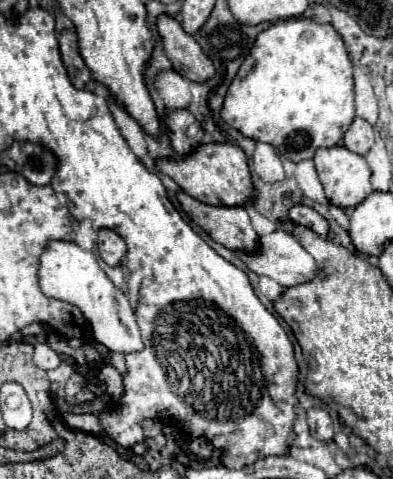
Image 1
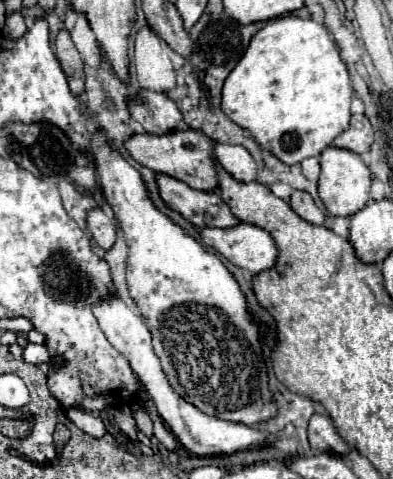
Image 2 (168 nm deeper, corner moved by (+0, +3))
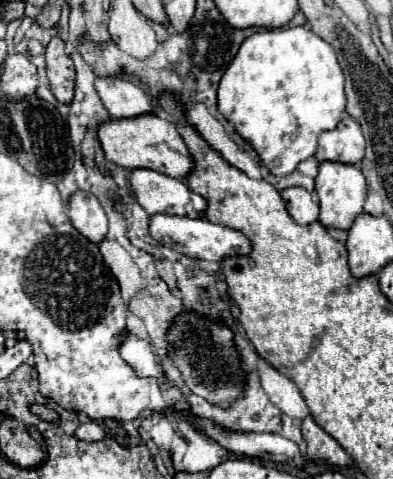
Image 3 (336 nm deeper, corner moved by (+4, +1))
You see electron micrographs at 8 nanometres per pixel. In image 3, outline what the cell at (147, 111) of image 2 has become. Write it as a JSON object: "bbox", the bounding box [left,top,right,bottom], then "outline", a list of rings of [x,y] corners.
{"bbox":[95,76,153,118],"outline":[[[99,76],[95,78],[95,90],[111,118],[133,118],[153,110],[151,98],[139,86],[123,78]]]}

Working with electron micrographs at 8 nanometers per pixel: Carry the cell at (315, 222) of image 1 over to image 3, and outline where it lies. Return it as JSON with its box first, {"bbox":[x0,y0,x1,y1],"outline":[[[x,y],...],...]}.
{"bbox":[281,188,319,224],"outline":[[[285,188],[281,192],[281,198],[285,200],[287,212],[291,218],[299,224],[311,224],[317,222],[319,216],[319,204],[313,200],[313,196],[305,188]]]}

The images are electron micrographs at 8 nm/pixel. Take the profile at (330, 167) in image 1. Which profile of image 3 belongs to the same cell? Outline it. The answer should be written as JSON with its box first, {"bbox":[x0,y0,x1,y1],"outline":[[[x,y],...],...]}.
{"bbox":[315,162,367,230],"outline":[[[321,162],[319,174],[315,178],[315,192],[319,196],[319,208],[321,208],[319,222],[325,228],[349,230],[355,218],[363,212],[363,204],[367,196],[367,182],[357,166],[339,164],[339,162]]]}

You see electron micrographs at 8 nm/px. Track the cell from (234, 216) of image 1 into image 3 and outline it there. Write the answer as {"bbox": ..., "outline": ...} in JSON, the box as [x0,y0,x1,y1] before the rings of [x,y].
{"bbox":[129,170,207,218],"outline":[[[131,170],[129,184],[135,200],[147,210],[147,214],[177,214],[201,218],[207,208],[205,198],[191,192],[185,182],[157,170]]]}

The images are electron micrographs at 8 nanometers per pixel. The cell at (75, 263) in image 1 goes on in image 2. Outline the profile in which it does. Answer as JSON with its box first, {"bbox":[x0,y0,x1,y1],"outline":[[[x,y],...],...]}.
{"bbox":[91,296,271,458],"outline":[[[105,296],[105,298],[97,298],[93,302],[91,310],[93,310],[93,314],[95,314],[97,322],[99,322],[99,328],[105,334],[105,338],[111,342],[111,346],[115,350],[119,350],[129,360],[133,372],[145,384],[151,400],[155,402],[161,418],[165,420],[165,424],[171,428],[171,432],[177,436],[177,440],[183,444],[183,448],[189,454],[199,456],[199,458],[219,456],[219,454],[233,454],[237,450],[263,446],[263,444],[267,444],[271,440],[271,434],[267,430],[247,428],[243,424],[231,424],[231,422],[219,420],[215,416],[205,416],[193,404],[187,404],[179,394],[175,394],[171,390],[171,386],[167,384],[167,378],[163,376],[159,358],[155,356],[153,346],[151,346],[151,334],[149,334],[149,330],[145,326],[145,320],[139,316],[137,308],[129,308],[117,296]]]}

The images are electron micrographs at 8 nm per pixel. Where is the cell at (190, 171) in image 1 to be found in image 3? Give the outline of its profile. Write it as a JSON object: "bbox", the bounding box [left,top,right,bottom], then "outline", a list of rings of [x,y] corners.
{"bbox":[97,114,193,178],"outline":[[[141,114],[133,118],[115,118],[99,124],[97,138],[109,162],[123,168],[149,168],[173,178],[185,178],[193,170],[191,154],[177,128],[157,114]]]}

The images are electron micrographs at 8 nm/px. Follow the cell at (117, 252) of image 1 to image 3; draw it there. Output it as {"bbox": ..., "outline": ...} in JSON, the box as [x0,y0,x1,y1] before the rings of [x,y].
{"bbox":[69,192,107,244],"outline":[[[75,192],[69,196],[69,218],[71,224],[91,242],[99,244],[107,236],[107,216],[103,206],[93,194]]]}

